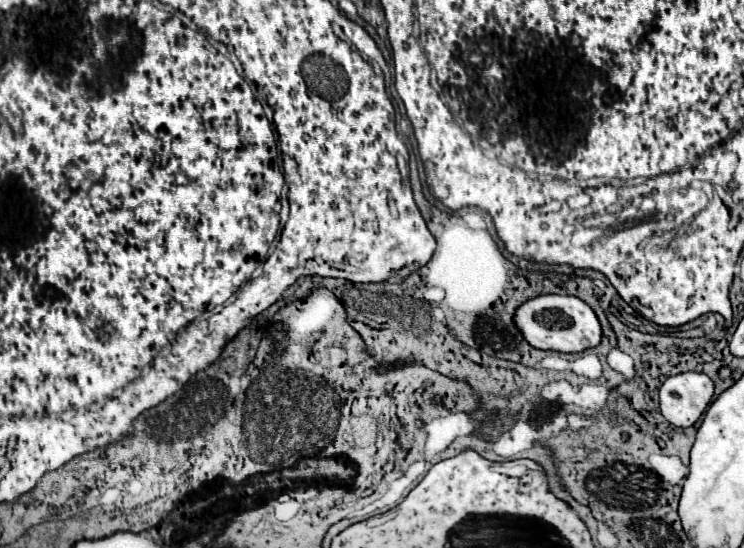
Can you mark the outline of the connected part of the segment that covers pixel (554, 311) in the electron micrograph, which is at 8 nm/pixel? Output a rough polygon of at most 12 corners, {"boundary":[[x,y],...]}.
{"boundary":[[572,295],[524,301],[514,325],[540,351],[596,347],[602,327]]}

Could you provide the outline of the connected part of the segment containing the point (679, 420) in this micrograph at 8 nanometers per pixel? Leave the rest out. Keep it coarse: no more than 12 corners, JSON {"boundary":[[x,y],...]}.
{"boundary":[[680,373],[660,387],[662,415],[692,427],[708,409],[714,381]]}

